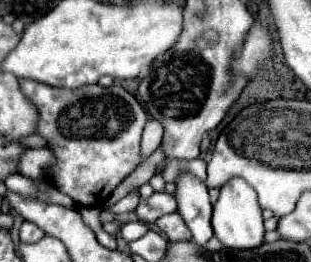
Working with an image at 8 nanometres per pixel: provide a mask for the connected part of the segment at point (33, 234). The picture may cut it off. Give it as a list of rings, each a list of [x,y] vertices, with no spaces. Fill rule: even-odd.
[[[23,222],[21,230],[19,230],[19,238],[23,244],[31,244],[43,238],[43,230],[39,226],[35,226],[33,222]]]

